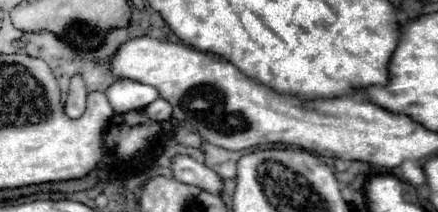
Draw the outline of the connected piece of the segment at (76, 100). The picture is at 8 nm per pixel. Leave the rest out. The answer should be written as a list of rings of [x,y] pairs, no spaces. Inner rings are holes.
[[[77,75],[71,79],[71,91],[69,91],[69,99],[65,105],[65,113],[71,119],[79,119],[85,111],[85,101],[87,101],[87,91],[85,91],[83,79]]]

